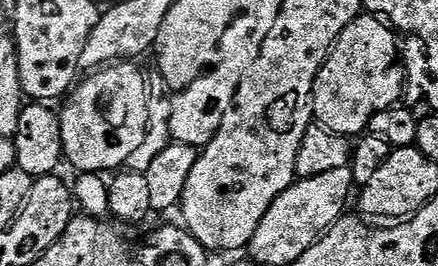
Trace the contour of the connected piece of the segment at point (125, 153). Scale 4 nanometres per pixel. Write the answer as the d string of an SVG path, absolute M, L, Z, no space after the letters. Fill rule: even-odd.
M121 61L115 65L109 65L94 73L94 81L85 78L67 96L68 104L65 105L64 111L59 112L62 141L64 142L64 159L72 162L77 167L77 172L115 172L117 169L123 168L130 153L138 145L142 145L148 129L150 87L144 84L144 75L136 66L137 64L132 61Z

